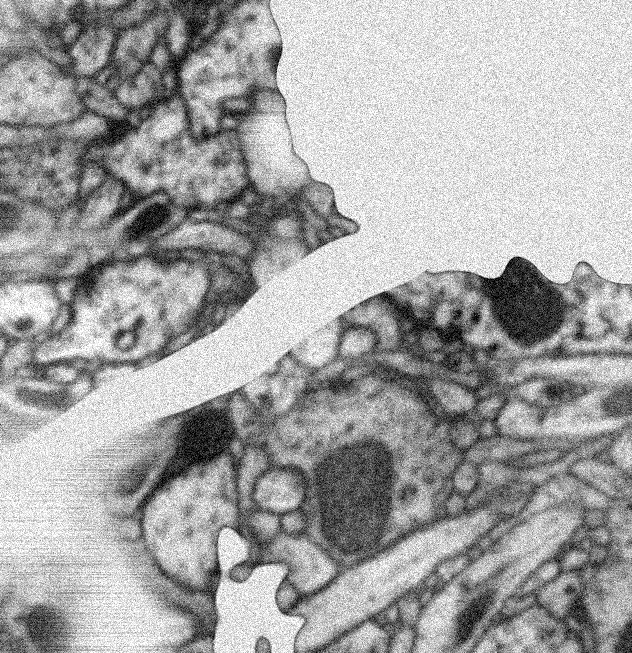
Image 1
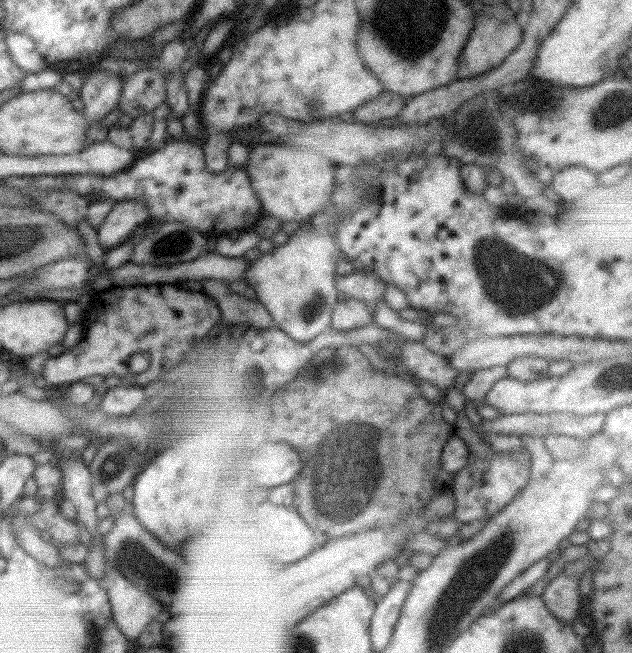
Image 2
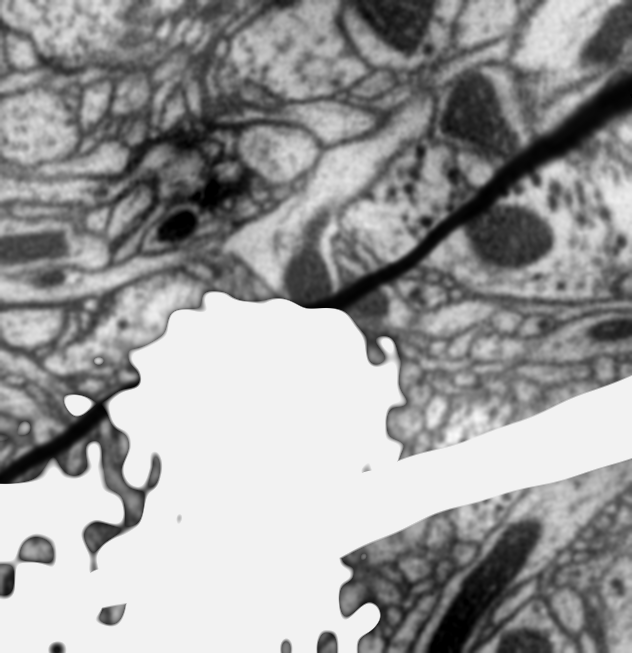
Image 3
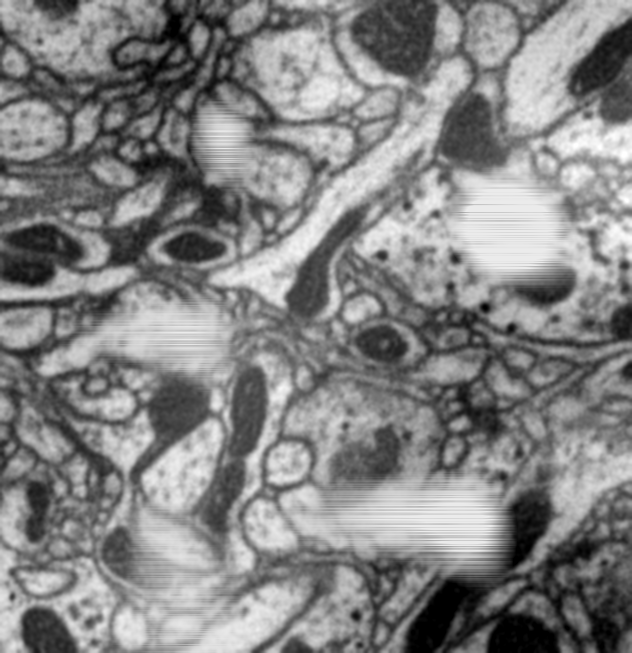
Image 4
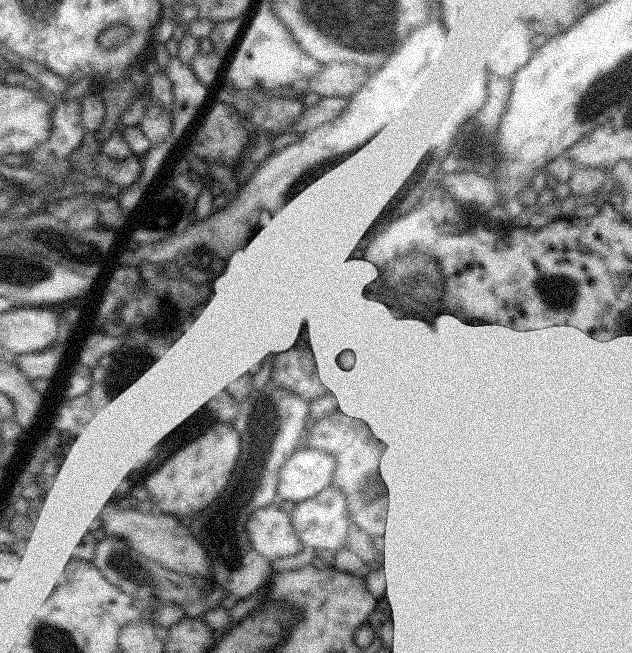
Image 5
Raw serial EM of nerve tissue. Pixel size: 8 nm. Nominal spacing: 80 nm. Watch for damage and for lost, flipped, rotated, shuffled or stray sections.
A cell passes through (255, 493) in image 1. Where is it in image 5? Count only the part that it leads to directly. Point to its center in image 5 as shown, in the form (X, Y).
(307, 473)

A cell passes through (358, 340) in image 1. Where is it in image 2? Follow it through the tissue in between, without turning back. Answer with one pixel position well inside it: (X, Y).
(348, 316)

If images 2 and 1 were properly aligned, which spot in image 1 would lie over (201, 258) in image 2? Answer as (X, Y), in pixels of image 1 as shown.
(184, 229)

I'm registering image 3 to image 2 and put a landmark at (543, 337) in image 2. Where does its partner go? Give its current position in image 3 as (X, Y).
(524, 296)

